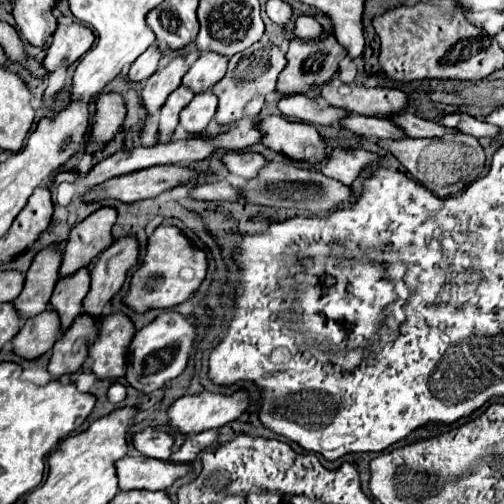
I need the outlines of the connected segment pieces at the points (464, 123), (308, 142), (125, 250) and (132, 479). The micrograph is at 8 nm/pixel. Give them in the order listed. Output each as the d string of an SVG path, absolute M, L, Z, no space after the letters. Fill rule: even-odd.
M452 113L452 115L444 115L438 119L440 125L444 127L452 127L464 135L472 135L472 137L496 137L500 133L500 129L496 125L486 123L484 119L474 119L466 113Z
M270 115L270 117L262 119L260 123L256 123L254 127L262 133L262 139L260 139L262 145L266 145L268 149L272 149L272 151L276 151L276 153L284 153L284 155L288 155L290 159L316 163L316 161L322 161L322 159L326 157L324 141L322 141L322 137L318 135L318 131L316 131L312 125L288 121L288 119L278 117L278 115Z
M124 237L124 239L118 239L114 241L96 261L96 265L92 265L92 271L90 271L90 291L88 295L84 297L82 301L82 311L84 315L90 315L94 321L100 319L104 307L108 305L108 301L120 291L122 283L126 281L126 271L136 265L138 261L138 243L134 237Z
M130 453L116 461L116 477L120 491L148 489L160 491L170 487L178 477L190 471L190 463L168 463L158 459L144 459L138 453Z

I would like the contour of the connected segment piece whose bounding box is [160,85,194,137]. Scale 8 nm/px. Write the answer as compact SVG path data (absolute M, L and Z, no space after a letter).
M180 85L174 93L170 93L170 97L160 109L160 137L174 133L178 125L178 115L188 105L188 101L192 101L192 97L194 93L184 85Z

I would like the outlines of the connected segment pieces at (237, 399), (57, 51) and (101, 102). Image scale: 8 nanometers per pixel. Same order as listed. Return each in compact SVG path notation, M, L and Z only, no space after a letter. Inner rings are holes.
M238 391L234 395L208 393L184 395L168 409L168 425L180 435L188 437L192 433L218 429L234 421L248 405L248 395Z
M60 21L46 49L44 67L52 73L58 67L68 67L78 61L94 43L94 33L82 23Z
M100 93L96 99L96 115L90 127L90 141L86 153L102 151L104 145L116 137L126 117L126 103L120 93Z

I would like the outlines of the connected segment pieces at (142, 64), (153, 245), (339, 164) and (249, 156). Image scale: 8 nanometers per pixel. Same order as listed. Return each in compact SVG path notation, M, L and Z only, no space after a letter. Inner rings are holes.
M150 45L150 47L132 63L130 73L128 73L128 81L144 81L144 79L148 79L148 77L158 69L160 57L162 57L160 47Z
M156 227L148 237L146 255L142 265L132 273L128 293L122 297L122 303L136 313L146 313L150 309L170 309L184 303L190 293L198 289L206 275L206 255L200 249L194 249L188 239L176 227Z
M334 147L328 157L326 163L322 167L322 173L330 179L336 179L344 185L350 185L364 167L372 165L374 161L378 161L378 157L374 153L368 153L364 149L340 149Z
M228 151L222 157L222 163L226 165L226 169L234 175L238 175L240 179L248 181L252 177L256 177L256 173L260 171L260 167L264 167L266 159L260 153L240 153L240 151Z

